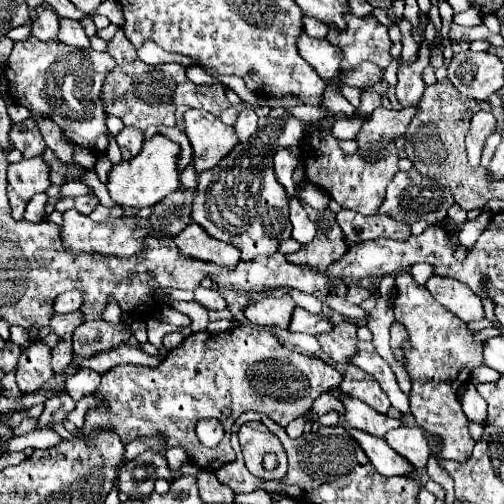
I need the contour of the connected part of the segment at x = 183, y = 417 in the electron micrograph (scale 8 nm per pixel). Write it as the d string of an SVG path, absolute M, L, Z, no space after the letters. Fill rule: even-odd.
M239 326L227 332L197 332L185 338L181 346L171 350L155 368L123 364L105 372L95 392L95 396L101 402L95 408L89 408L85 416L85 426L81 428L81 436L85 440L91 440L91 436L95 436L97 432L109 430L109 432L115 432L123 440L123 444L129 444L137 438L161 438L165 444L165 450L181 446L187 452L189 460L199 470L215 472L223 464L235 460L235 452L229 444L229 432L241 412L247 412L247 410L263 412L277 424L287 426L291 420L305 416L311 404L315 402L315 398L319 398L323 392L331 388L337 388L341 380L343 376L333 366L325 364L319 358L311 358L311 356L285 348L271 332L265 332L261 328ZM223 408L229 408L231 416L223 418L223 412L221 412ZM201 418L217 418L223 422L225 438L221 440L217 448L205 448L199 442L195 434L195 424Z

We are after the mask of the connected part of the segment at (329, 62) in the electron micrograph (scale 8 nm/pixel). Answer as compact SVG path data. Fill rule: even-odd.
M301 32L299 40L297 40L297 48L299 48L299 56L303 60L307 60L323 80L327 80L339 72L341 52L327 38L319 40L319 38L311 38L305 32Z

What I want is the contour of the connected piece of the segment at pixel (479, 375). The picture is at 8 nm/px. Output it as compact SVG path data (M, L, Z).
M483 365L473 370L471 377L473 378L473 384L478 383L491 383L500 378L501 374L496 370Z

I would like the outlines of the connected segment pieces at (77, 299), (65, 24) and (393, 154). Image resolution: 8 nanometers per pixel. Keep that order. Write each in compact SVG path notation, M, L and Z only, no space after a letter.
M69 290L65 292L65 298L63 294L55 300L55 312L59 314L67 314L67 312L75 312L83 306L83 292L75 292L75 290Z
M59 20L61 28L59 28L59 40L67 46L75 46L75 48L89 48L89 36L85 34L83 26L77 20Z
M331 114L317 120L319 128L307 128L307 136L301 140L303 150L303 166L305 176L309 182L323 188L335 202L341 204L341 208L373 216L379 212L379 204L383 202L385 188L391 182L391 178L399 172L399 154L393 144L387 144L387 152L381 158L369 158L369 156L347 156L339 148L339 140L333 136L331 128L335 120L331 120Z

